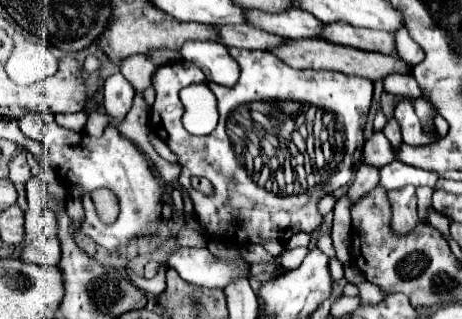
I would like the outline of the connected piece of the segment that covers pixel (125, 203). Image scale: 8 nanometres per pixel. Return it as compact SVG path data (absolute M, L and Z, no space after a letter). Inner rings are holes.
M109 75L103 86L103 106L112 120L107 124L107 131L103 137L90 137L85 132L75 132L65 127L59 127L53 119L53 115L43 113L27 113L17 119L19 129L25 137L31 137L39 143L43 143L47 159L41 163L43 169L55 171L57 175L67 177L71 183L77 183L83 189L83 209L85 209L85 221L83 221L83 233L91 237L97 245L101 245L107 251L121 249L131 243L131 239L141 237L153 237L161 223L161 209L165 205L163 201L163 185L159 177L153 175L149 161L145 153L127 137L117 131L117 125L125 118L126 112L132 107L135 97L135 89L131 83L121 75ZM95 189L109 189L115 193L119 201L119 215L115 223L107 225L99 219L91 193Z

